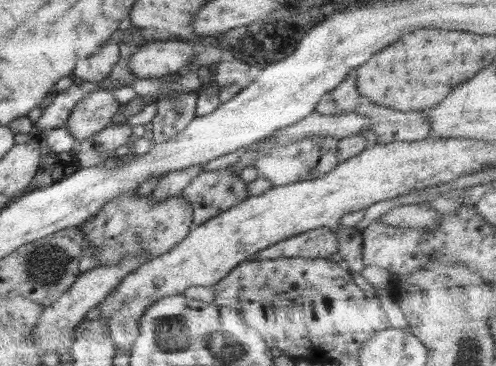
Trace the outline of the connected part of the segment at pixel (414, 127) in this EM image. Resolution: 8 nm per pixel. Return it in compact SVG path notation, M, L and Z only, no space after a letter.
M360 96L359 106L352 113L364 115L370 121L370 129L376 134L378 144L394 141L414 142L434 137L430 121L422 119L418 111L400 111L382 107Z

